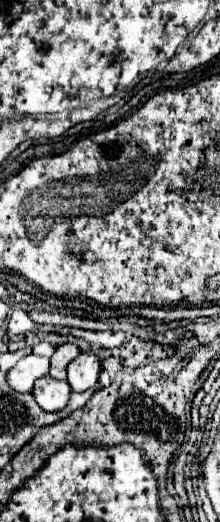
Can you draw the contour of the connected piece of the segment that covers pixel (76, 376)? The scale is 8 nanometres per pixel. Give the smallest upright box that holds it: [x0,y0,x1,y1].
[68,354,100,392]

